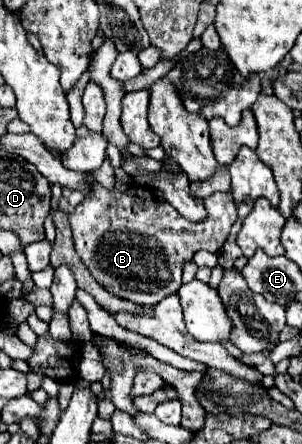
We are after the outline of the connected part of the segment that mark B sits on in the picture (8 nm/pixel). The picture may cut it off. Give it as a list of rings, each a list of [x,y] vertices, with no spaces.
[[[95,183],[93,197],[69,213],[75,251],[97,283],[109,293],[139,305],[155,305],[179,291],[183,263],[193,259],[193,253],[199,249],[217,253],[237,221],[235,203],[229,193],[213,193],[203,203],[207,219],[193,223],[183,219],[169,203],[159,203],[151,189],[133,185],[127,193],[121,193]]]

